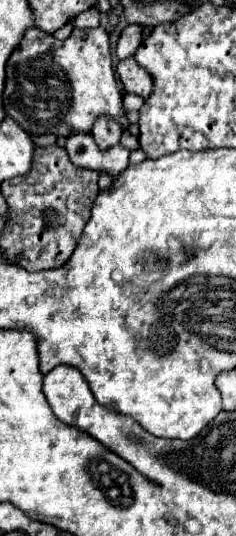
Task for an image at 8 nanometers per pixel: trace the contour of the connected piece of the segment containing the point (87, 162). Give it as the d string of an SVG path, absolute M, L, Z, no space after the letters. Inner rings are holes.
M72 133L72 137L66 139L66 153L76 167L108 173L110 177L120 175L129 165L129 150L120 145L100 149L94 143L92 133Z

